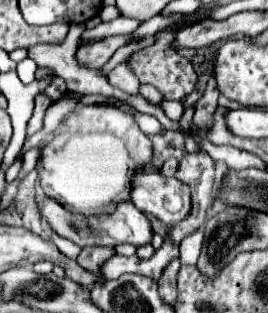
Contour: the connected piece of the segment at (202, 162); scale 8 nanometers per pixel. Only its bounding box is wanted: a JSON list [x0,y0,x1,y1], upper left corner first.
[169,149,215,245]

